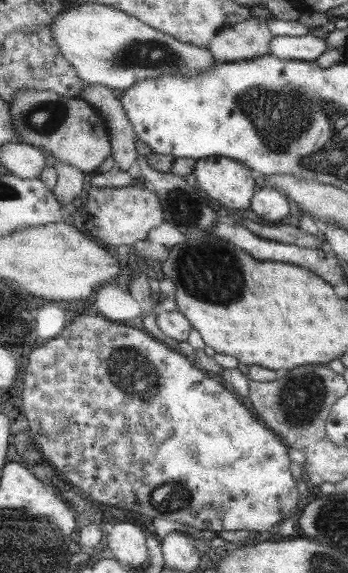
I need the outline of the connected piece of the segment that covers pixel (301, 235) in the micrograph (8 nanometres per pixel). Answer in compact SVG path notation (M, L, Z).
M248 219L242 221L242 225L252 231L254 235L260 237L260 239L275 241L281 244L294 245L296 247L302 247L306 249L319 249L319 247L325 247L326 241L324 241L322 233L319 234L307 234L298 227L290 227L290 225L258 225L258 223L252 223Z

